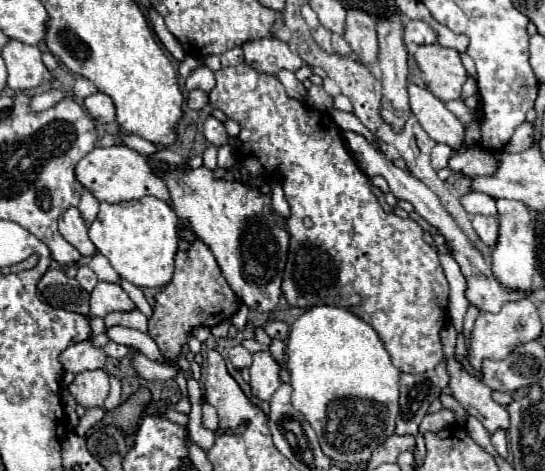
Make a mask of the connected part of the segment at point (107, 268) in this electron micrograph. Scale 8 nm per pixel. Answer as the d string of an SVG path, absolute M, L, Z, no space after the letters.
M96 254L96 256L90 260L88 266L96 272L98 280L104 280L104 282L118 282L118 280L120 280L120 276L114 272L114 268L110 266L110 262L108 262L102 254Z

